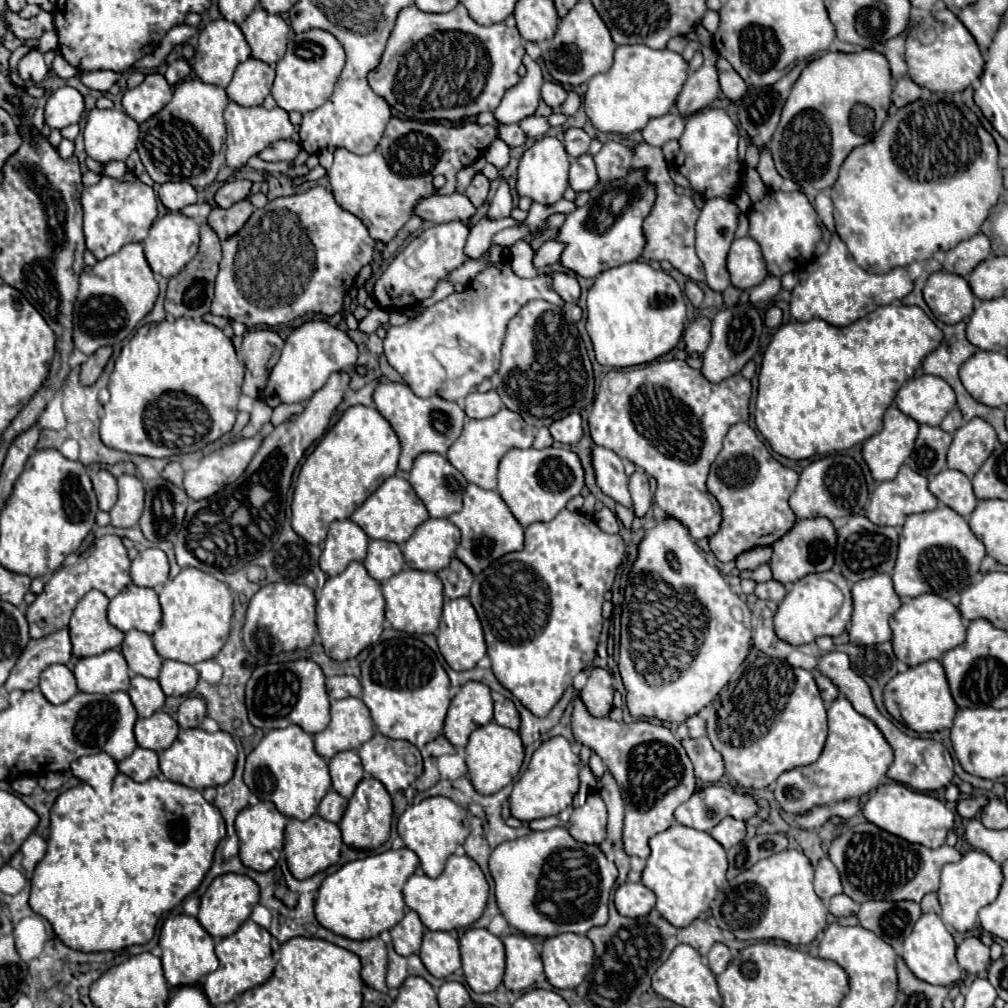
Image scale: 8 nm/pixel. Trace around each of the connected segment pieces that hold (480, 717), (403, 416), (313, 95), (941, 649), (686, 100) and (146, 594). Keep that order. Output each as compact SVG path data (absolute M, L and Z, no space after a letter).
M467 682L451 700L443 734L455 748L465 748L477 726L493 720L491 690L481 682Z
M381 382L373 394L375 408L379 414L391 424L399 442L401 442L401 456L399 456L399 470L409 472L413 460L423 452L437 452L441 456L447 454L449 446L461 436L465 412L455 402L441 400L439 396L433 398L419 398L407 384L401 382Z
M313 28L301 34L291 34L287 42L287 52L277 62L277 78L273 82L271 94L277 106L281 106L283 110L287 112L297 110L305 114L313 108L319 108L325 100L329 100L343 66L345 66L345 50L331 32Z
M921 594L905 600L901 608L889 618L889 626L893 630L893 652L907 666L917 666L927 660L941 660L947 650L959 646L965 640L965 626L959 608L935 594Z
M701 46L701 54L705 58L703 66L687 78L675 100L675 108L683 118L695 114L697 110L707 108L719 94L719 82L715 70L717 54L713 48L705 48L705 46Z
M129 584L109 602L107 618L121 632L135 628L145 634L153 634L161 622L159 598L153 588Z

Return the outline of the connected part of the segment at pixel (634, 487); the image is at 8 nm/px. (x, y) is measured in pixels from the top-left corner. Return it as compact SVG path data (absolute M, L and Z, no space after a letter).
M635 472L629 478L629 492L633 498L633 512L637 518L643 518L651 508L651 490L645 472Z

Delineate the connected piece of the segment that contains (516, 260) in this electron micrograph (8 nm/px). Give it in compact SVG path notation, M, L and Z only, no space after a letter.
M515 242L513 246L509 246L509 264L511 264L511 270L517 274L517 276L523 276L523 278L533 278L535 276L535 266L533 266L533 250L531 246L527 244L519 244Z

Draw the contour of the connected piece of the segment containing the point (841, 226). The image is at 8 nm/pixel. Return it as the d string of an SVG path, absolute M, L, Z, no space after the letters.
M925 92L919 100L915 100L913 104L907 104L905 108L899 108L885 124L883 128L875 134L875 138L863 146L857 146L847 160L843 162L841 170L839 170L839 178L833 186L831 192L831 200L833 200L833 216L835 216L835 226L837 226L837 234L839 238L845 242L845 246L849 248L851 256L855 258L855 262L871 274L885 274L897 266L909 266L911 262L923 262L933 258L935 252L947 252L951 248L955 248L959 242L973 238L983 220L987 218L989 210L997 204L997 198L1003 190L1003 176L1001 170L997 166L997 144L993 140L993 136L981 126L979 118L963 104L959 102L953 94L933 94L933 92Z

